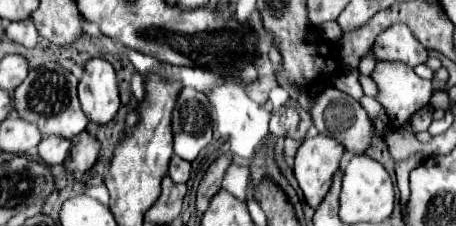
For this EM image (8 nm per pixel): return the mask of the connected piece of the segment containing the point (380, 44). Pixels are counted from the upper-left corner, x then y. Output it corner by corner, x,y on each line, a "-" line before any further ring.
392,25
384,33
380,33
372,45
372,55
376,61
384,59
390,63
408,63
416,67
426,63
428,49
418,43
418,39
404,25

